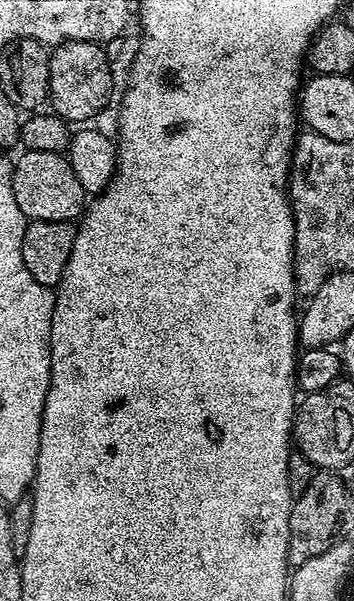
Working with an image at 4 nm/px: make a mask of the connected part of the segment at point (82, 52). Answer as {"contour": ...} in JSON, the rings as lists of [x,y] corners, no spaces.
{"contour":[[[87,40],[60,42],[58,46],[52,47],[49,56],[49,102],[52,113],[70,124],[85,124],[88,118],[95,117],[108,104],[109,93],[113,90],[113,70],[109,67],[105,50],[102,43]]]}

